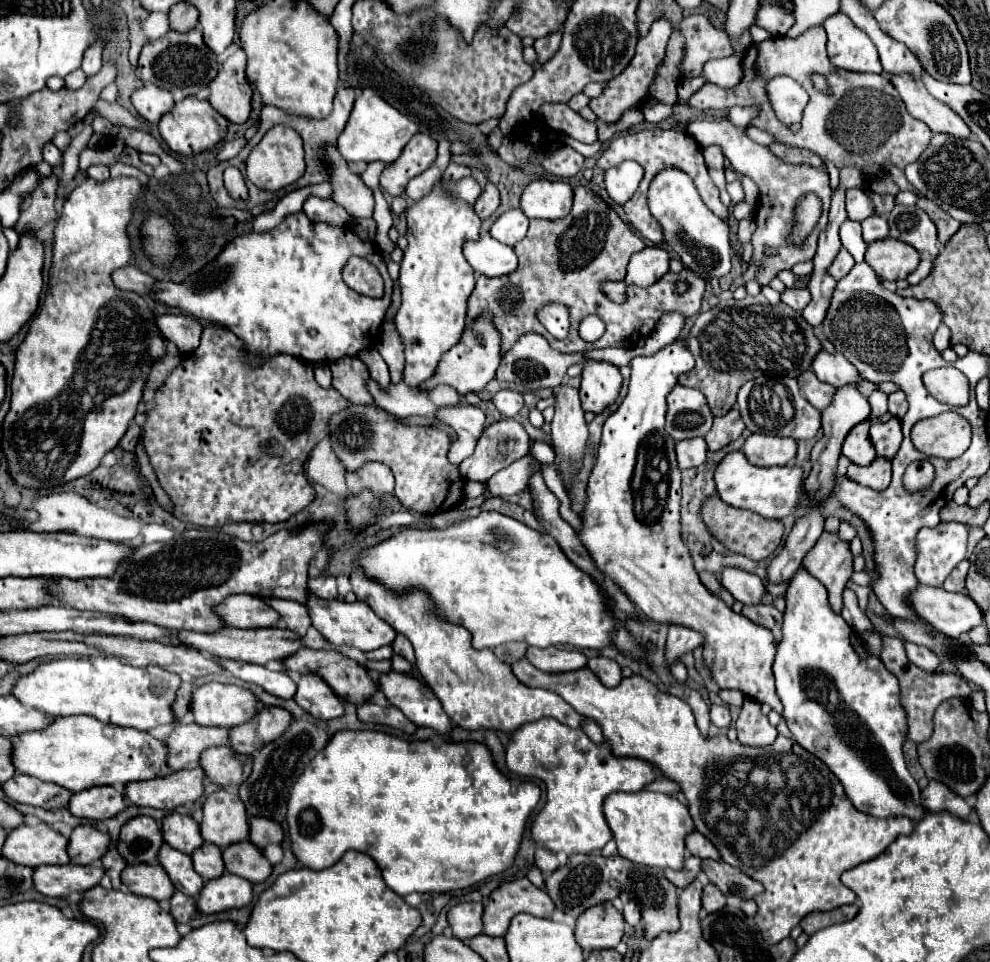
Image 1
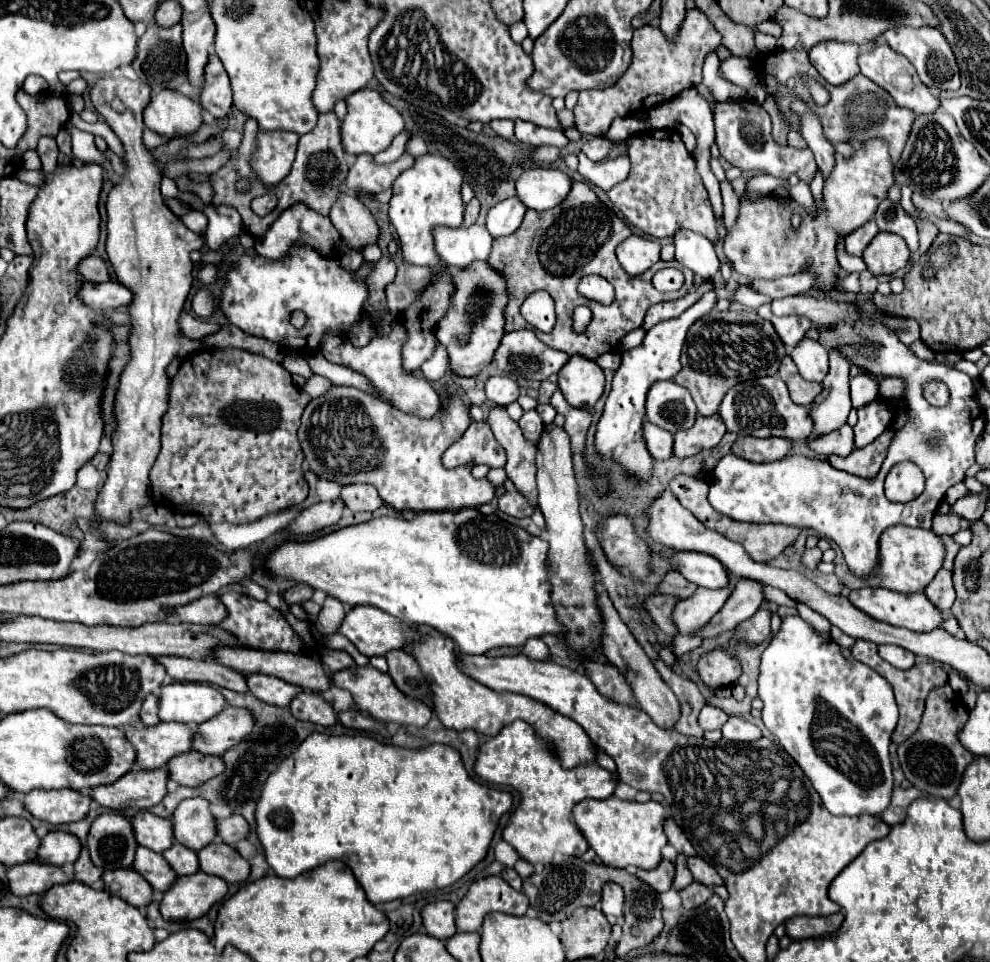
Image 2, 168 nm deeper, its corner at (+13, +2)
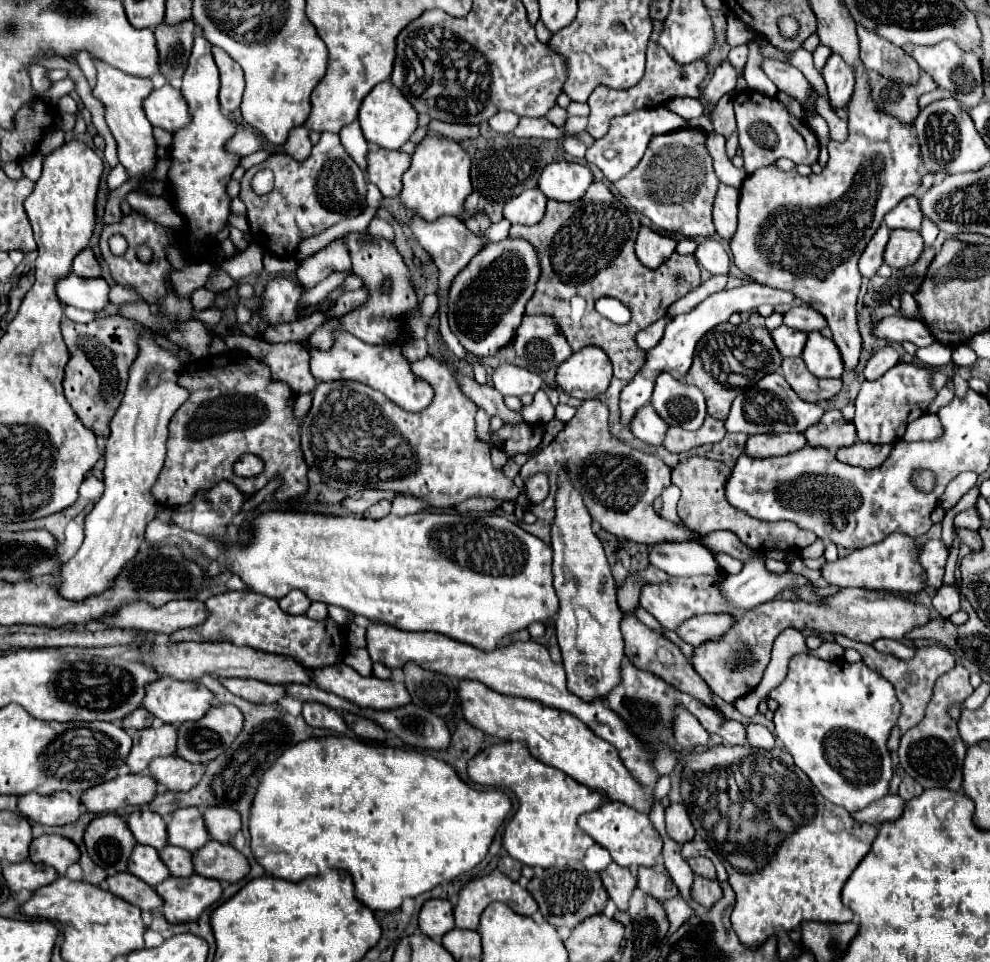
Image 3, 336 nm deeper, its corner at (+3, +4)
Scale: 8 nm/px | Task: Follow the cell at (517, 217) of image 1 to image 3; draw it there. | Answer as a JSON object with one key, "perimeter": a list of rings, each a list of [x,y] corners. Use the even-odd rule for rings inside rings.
{"perimeter":[[[525,190],[517,198],[511,198],[503,208],[503,218],[511,224],[537,224],[545,214],[547,198],[541,194],[541,190]]]}

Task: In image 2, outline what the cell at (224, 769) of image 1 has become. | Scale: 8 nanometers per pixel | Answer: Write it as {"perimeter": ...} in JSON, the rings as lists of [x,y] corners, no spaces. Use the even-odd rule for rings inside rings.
{"perimeter":[[[195,750],[175,756],[167,762],[169,778],[175,780],[179,786],[195,788],[207,782],[211,776],[223,772],[223,760],[219,756],[203,756]]]}

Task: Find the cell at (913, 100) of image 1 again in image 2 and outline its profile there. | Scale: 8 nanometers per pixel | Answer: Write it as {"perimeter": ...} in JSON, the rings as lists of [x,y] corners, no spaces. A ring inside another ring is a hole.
{"perimeter":[[[879,42],[875,48],[871,50],[863,50],[857,58],[859,62],[859,68],[861,68],[861,74],[867,76],[869,80],[873,80],[877,86],[881,86],[883,90],[887,90],[893,100],[903,106],[903,108],[909,108],[913,110],[915,114],[931,114],[939,108],[939,102],[937,98],[931,94],[931,90],[919,80],[915,68],[911,62],[905,60],[905,56],[893,52],[885,42]]]}

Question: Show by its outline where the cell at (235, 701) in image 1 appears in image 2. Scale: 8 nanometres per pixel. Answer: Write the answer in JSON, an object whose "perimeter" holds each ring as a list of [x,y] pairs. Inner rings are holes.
{"perimeter":[[[173,682],[161,686],[159,692],[159,720],[201,724],[225,708],[225,698],[209,684]]]}

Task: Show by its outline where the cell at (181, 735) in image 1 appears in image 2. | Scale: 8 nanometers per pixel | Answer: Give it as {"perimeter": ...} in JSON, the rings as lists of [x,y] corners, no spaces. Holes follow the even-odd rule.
{"perimeter":[[[159,722],[159,724],[149,726],[149,728],[141,726],[139,730],[127,732],[125,736],[133,744],[133,748],[135,748],[135,754],[137,754],[135,762],[139,764],[139,768],[141,770],[157,770],[157,768],[165,768],[169,758],[191,750],[193,730],[189,726],[185,726],[185,724],[179,724],[179,722]]]}

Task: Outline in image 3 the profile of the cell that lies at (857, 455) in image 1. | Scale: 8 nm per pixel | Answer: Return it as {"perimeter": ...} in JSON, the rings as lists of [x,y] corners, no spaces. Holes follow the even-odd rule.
{"perimeter":[[[829,410],[823,414],[821,422],[813,424],[805,430],[805,438],[809,446],[825,446],[831,452],[839,448],[853,446],[857,442],[857,430],[853,422],[847,422],[839,410]]]}

